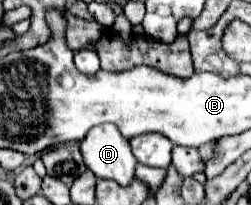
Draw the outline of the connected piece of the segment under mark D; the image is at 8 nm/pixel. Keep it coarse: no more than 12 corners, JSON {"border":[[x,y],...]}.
{"border":[[98,125],[80,143],[86,167],[128,185],[136,159],[114,125]]}

